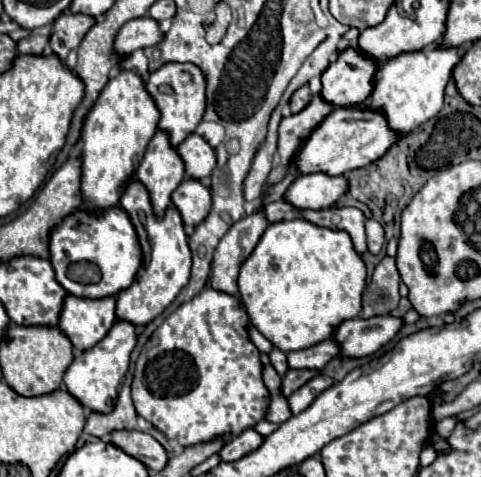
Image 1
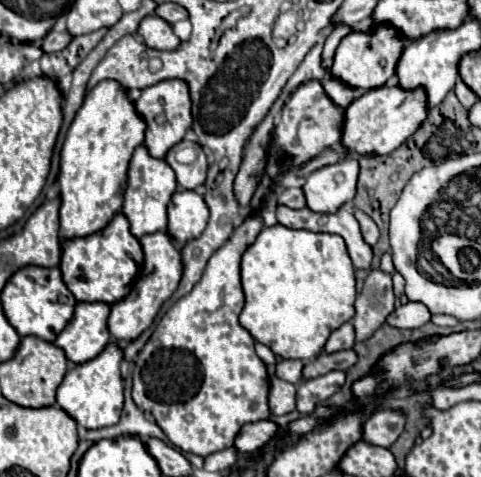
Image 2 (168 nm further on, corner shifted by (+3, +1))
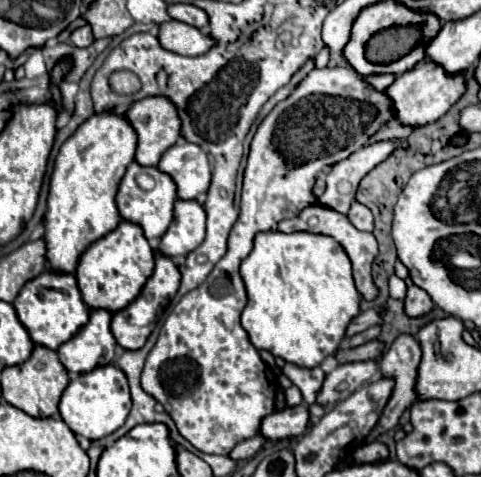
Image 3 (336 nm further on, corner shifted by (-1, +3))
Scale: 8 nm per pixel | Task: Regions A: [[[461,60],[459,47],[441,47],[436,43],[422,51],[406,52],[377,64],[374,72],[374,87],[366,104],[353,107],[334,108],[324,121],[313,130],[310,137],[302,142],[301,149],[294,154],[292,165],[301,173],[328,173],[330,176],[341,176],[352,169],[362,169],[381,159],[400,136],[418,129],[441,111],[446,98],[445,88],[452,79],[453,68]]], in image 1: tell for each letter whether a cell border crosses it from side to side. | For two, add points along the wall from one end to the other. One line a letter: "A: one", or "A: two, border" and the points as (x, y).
A: two, border (365, 106), (380, 111), (388, 125), (399, 136)

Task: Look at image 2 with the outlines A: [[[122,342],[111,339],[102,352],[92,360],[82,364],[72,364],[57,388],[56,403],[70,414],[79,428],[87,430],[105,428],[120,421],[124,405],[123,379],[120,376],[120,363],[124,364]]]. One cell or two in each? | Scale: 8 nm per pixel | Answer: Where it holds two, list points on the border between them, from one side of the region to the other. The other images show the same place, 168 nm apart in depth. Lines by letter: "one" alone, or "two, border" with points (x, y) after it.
A: one

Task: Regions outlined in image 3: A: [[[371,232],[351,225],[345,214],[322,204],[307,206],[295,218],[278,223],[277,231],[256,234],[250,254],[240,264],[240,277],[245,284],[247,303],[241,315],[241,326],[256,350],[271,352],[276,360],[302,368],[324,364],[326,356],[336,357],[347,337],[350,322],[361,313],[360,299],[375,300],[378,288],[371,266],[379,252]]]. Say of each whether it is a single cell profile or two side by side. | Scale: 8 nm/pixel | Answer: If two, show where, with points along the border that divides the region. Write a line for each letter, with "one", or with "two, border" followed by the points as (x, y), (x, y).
A: two, border (277, 231), (310, 231), (333, 237), (349, 259), (355, 289), (361, 297)

